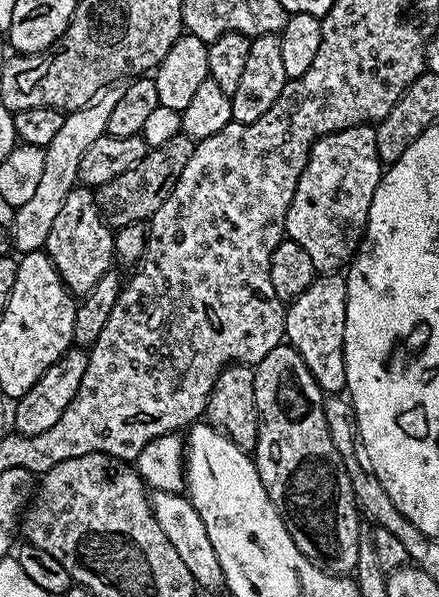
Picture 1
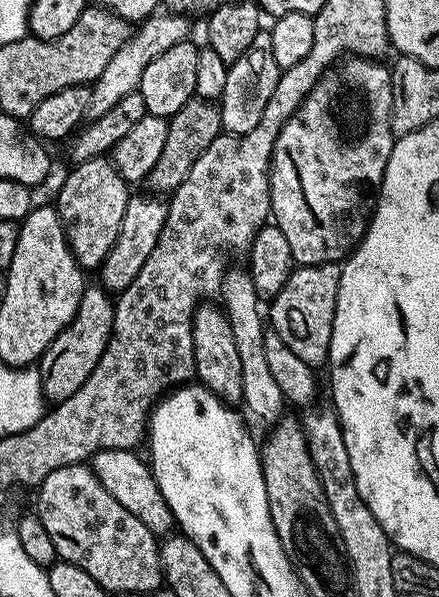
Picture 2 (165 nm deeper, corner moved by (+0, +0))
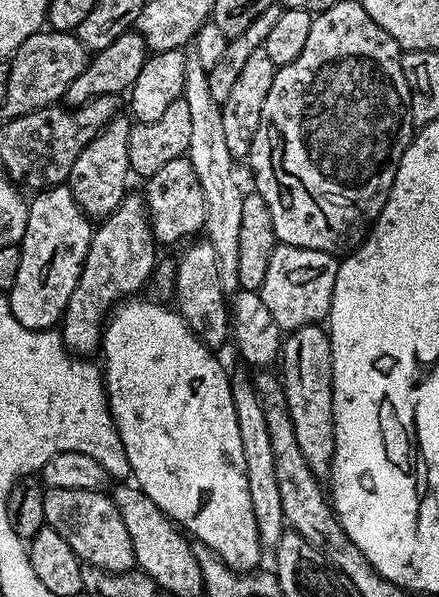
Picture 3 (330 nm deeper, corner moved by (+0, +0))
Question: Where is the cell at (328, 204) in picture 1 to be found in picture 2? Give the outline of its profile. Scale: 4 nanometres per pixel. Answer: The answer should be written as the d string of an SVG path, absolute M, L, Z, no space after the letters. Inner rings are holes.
M349 55L341 59L339 63L328 69L321 76L320 81L310 90L310 94L302 102L302 106L282 126L278 138L272 147L272 214L271 219L286 234L290 241L290 254L297 265L305 264L334 264L343 261L355 249L356 245L364 239L364 231L372 220L372 214L376 211L376 198L380 195L382 178L386 174L386 162L390 162L390 150L394 143L392 131L392 73L389 65L376 58L366 56Z

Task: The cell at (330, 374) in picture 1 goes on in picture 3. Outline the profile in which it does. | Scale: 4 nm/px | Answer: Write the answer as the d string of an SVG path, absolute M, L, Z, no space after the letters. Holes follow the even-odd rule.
M277 243L274 254L270 254L270 266L259 291L262 302L266 302L266 310L270 310L277 326L289 333L307 324L327 321L339 269L340 260L331 252Z

